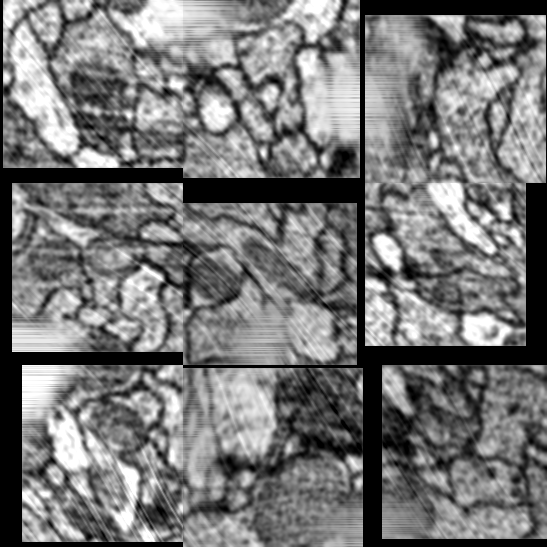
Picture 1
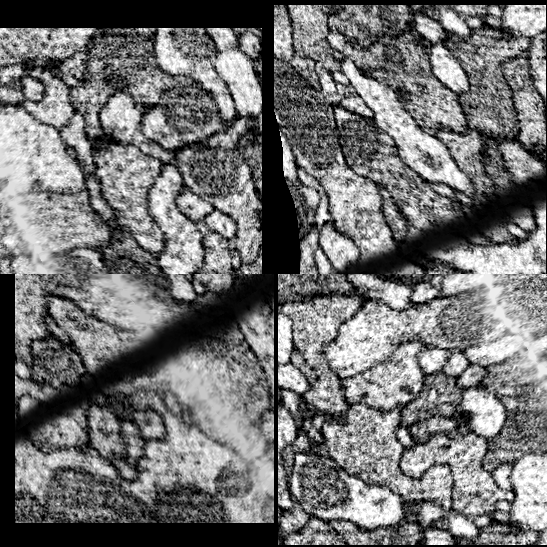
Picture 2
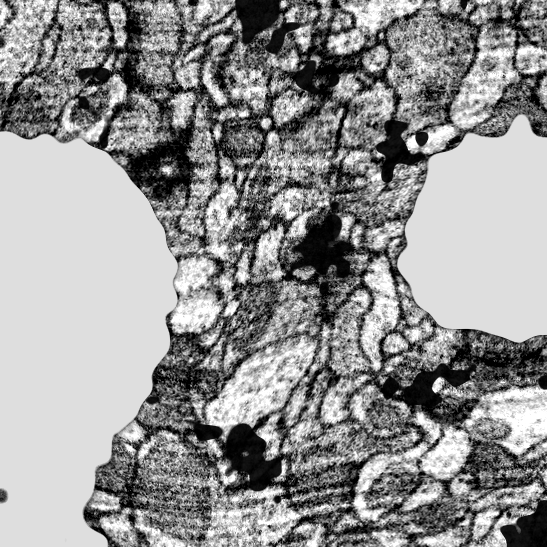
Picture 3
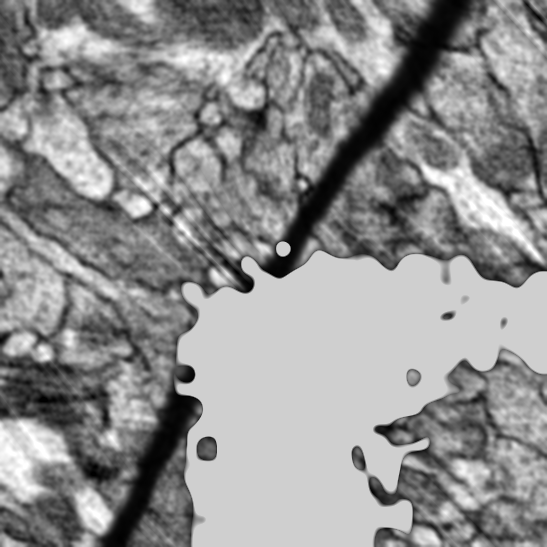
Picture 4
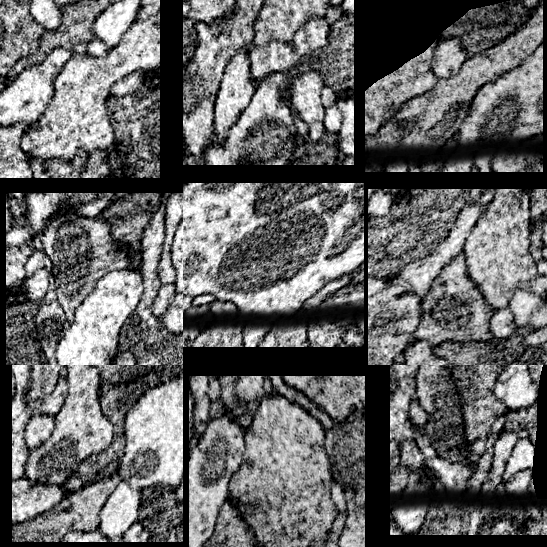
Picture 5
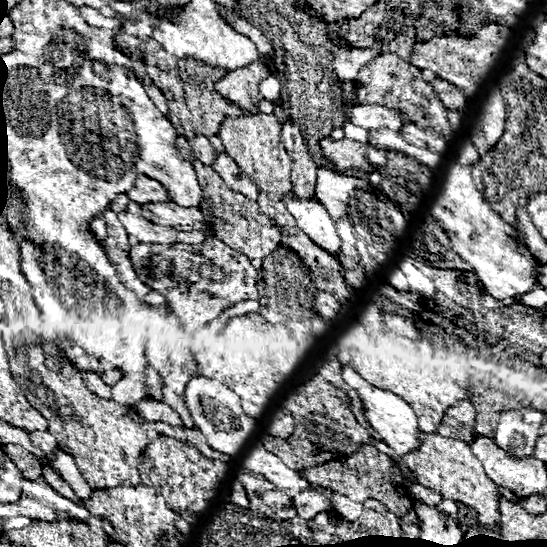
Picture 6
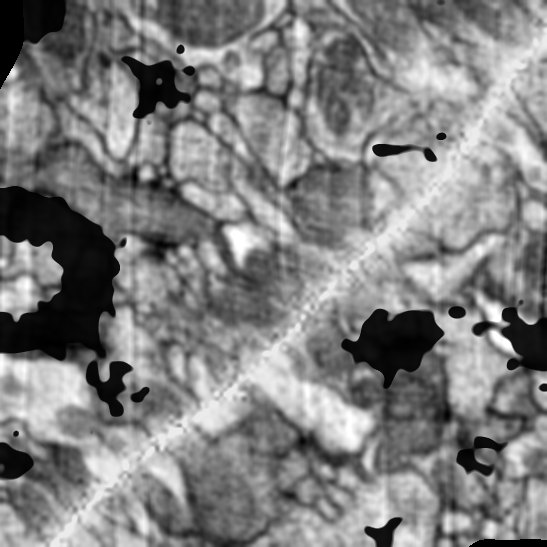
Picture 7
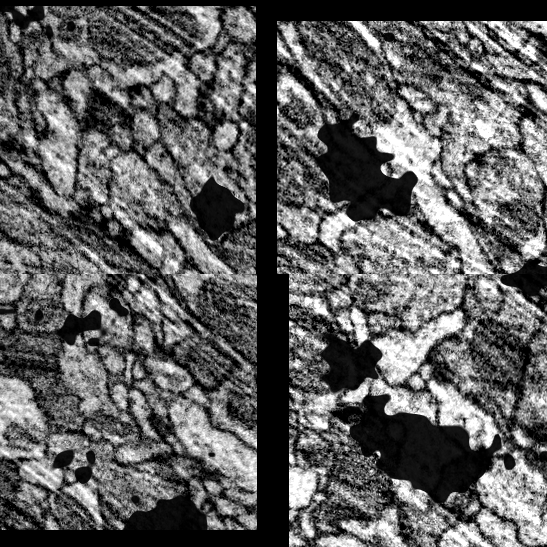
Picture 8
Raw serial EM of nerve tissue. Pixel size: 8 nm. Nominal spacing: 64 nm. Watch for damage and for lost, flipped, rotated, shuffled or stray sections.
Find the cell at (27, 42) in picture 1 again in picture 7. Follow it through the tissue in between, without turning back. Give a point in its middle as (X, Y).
(117, 120)

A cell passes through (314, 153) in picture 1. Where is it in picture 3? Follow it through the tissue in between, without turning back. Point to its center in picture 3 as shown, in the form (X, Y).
(242, 142)

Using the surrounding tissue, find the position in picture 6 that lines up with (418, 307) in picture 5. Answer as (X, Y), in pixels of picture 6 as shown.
(377, 54)

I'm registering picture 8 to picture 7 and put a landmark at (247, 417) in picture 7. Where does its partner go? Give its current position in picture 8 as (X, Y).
(156, 451)

